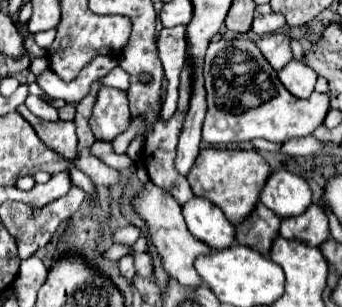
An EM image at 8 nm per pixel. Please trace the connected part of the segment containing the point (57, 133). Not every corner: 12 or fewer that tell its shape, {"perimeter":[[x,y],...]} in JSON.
{"perimeter":[[25,105],[21,113],[43,143],[65,159],[77,157],[73,121],[45,121]]}

